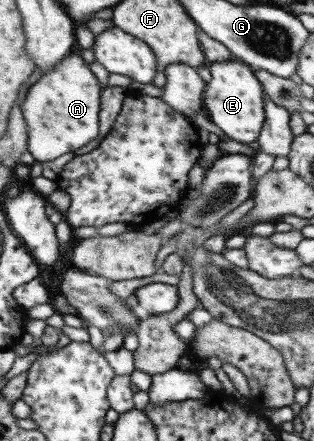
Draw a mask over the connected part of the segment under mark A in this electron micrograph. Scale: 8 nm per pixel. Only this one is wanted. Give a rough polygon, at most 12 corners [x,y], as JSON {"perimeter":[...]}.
{"perimeter":[[81,56],[22,104],[43,164],[98,136],[100,84]]}

